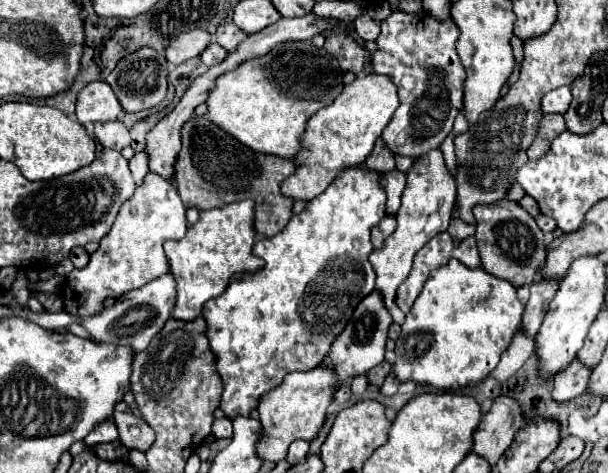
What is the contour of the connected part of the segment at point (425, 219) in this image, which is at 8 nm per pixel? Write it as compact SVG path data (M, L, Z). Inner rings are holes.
M432 149L432 153L418 157L412 169L408 171L408 185L402 195L402 205L398 209L398 227L396 231L384 239L380 249L370 253L370 263L376 273L376 291L380 291L384 305L396 323L404 323L404 313L394 303L398 285L408 277L414 255L426 245L434 235L446 231L450 225L450 213L456 203L456 181L444 165L444 157L440 149Z

